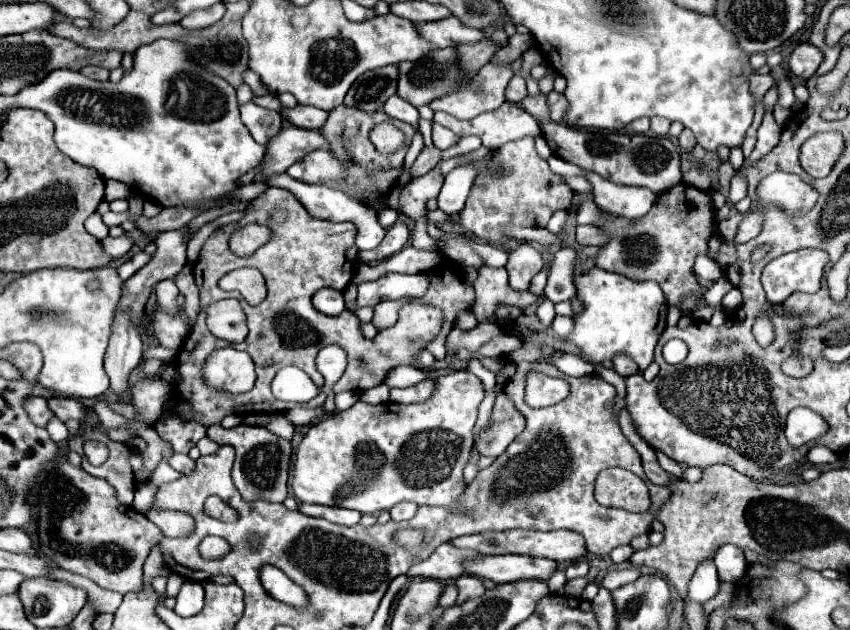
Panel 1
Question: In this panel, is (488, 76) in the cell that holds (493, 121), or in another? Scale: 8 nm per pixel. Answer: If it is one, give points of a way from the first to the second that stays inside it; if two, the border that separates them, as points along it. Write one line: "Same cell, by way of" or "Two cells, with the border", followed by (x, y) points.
Two cells, with the border (434, 113), (443, 111), (456, 116), (458, 119), (471, 119), (479, 116), (479, 114), (495, 111), (506, 101)

